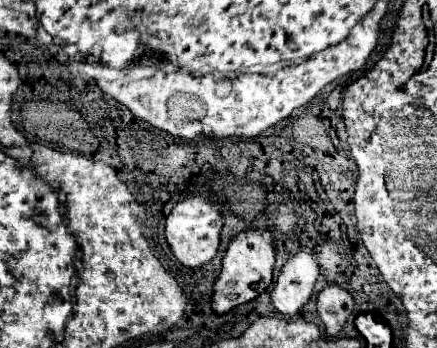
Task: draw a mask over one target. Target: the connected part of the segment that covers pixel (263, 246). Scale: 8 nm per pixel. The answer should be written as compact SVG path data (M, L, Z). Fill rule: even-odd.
M270 228L238 232L228 244L228 250L222 260L222 272L214 284L214 296L212 296L214 312L224 314L234 306L250 302L260 292L264 292L272 284L274 262L276 262L276 240Z

